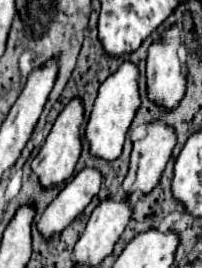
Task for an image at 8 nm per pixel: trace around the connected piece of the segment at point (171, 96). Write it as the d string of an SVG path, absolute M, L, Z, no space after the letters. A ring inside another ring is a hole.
M172 24L164 36L148 48L148 96L166 108L174 108L186 92L184 66L178 58L178 48L184 46L180 34L182 28Z

